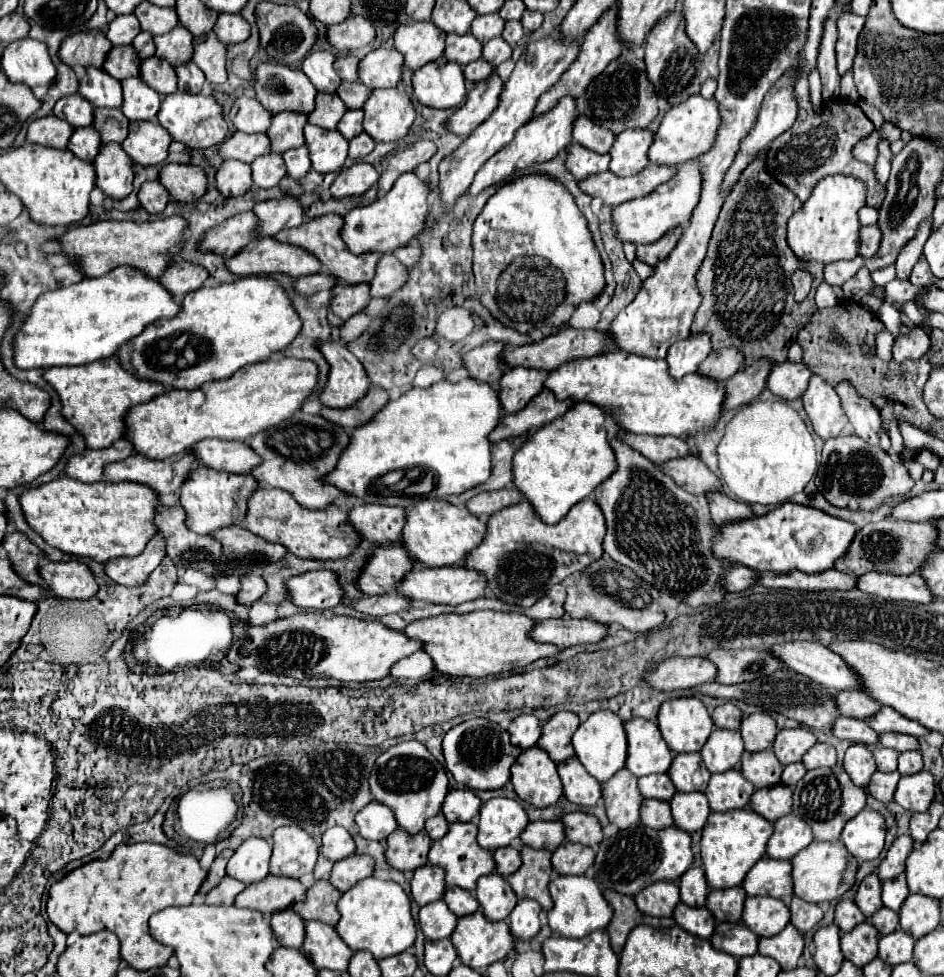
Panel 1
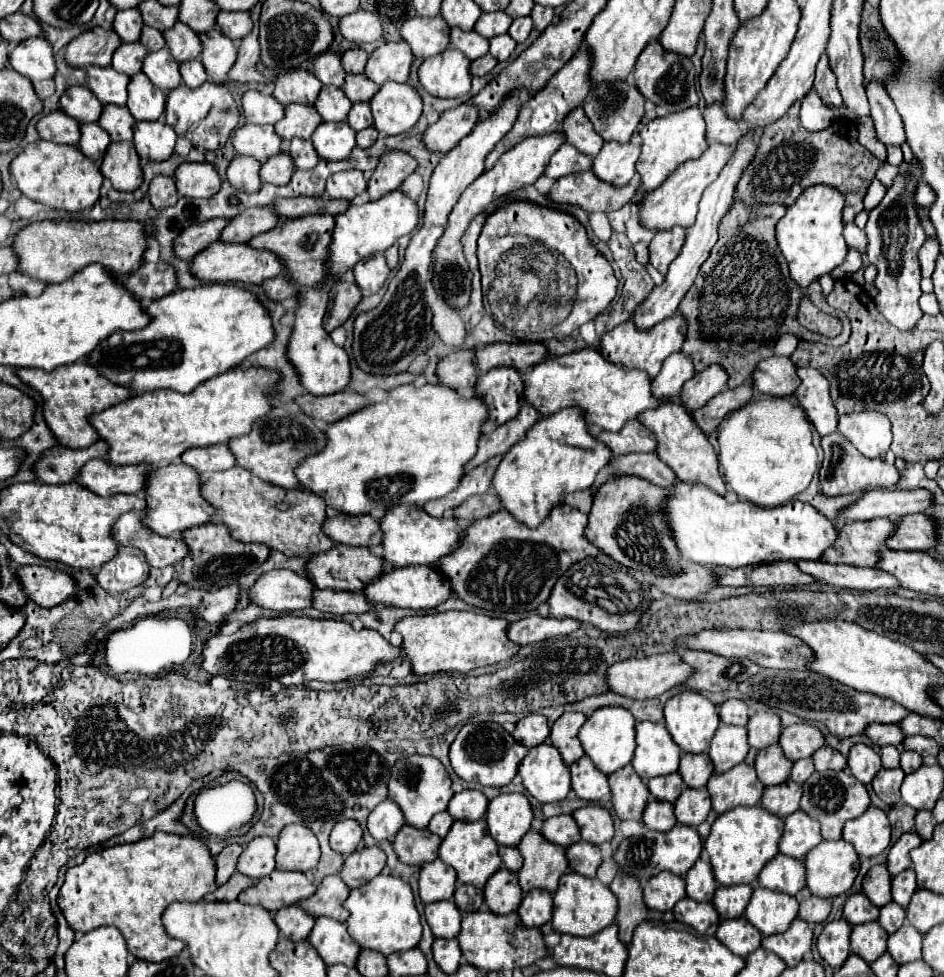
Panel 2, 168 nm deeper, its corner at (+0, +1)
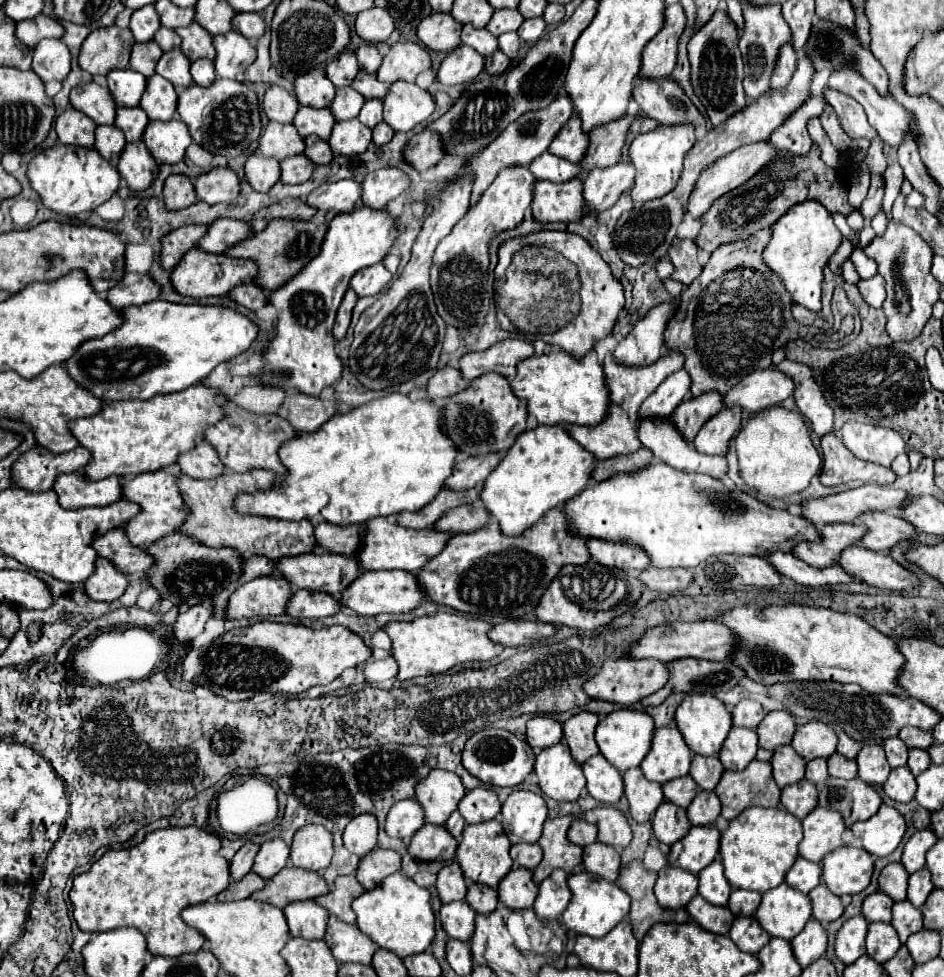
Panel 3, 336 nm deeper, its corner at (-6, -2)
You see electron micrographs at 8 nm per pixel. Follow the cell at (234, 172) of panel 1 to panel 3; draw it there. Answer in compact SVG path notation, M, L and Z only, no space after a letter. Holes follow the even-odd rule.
M253 154L245 162L245 180L255 192L267 192L279 180L279 162Z

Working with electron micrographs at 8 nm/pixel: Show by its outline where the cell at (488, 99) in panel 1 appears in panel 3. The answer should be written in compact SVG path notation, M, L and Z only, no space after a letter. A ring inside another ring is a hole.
M429 128L415 134L405 146L405 160L413 164L417 170L427 170L435 166L443 156L445 156L445 150L443 150L441 138Z

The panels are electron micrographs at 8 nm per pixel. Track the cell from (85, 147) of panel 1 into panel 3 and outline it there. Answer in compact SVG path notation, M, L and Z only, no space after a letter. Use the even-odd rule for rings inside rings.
M97 126L95 130L95 150L115 164L121 150L125 148L125 136L117 126Z

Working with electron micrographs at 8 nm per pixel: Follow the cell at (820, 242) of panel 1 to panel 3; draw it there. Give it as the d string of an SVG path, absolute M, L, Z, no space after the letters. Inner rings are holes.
M805 200L789 208L789 212L785 212L785 216L775 222L773 236L763 252L763 260L773 272L781 276L797 304L817 312L821 308L823 270L829 258L841 246L841 238L841 232L833 224L833 214L823 204L817 204L817 200Z

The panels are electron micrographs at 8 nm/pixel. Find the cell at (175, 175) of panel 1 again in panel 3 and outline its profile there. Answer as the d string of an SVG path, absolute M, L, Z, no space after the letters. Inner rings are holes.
M211 168L193 182L195 194L207 204L233 202L239 194L239 178L231 168Z

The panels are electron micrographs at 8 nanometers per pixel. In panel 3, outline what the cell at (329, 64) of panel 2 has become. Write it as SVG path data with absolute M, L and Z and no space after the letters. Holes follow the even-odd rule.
M345 50L341 52L327 68L325 68L325 74L327 78L337 86L337 88L343 88L343 86L351 86L355 74L359 72L359 64L357 64L357 58L353 52Z

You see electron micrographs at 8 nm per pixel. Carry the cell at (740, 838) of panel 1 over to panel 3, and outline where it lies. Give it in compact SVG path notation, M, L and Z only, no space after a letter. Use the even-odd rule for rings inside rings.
M751 806L741 812L721 832L719 856L725 866L725 878L733 888L767 892L785 880L787 870L799 856L797 844L803 838L801 820L785 812L783 808L759 808ZM743 884L765 884L765 886L743 886Z

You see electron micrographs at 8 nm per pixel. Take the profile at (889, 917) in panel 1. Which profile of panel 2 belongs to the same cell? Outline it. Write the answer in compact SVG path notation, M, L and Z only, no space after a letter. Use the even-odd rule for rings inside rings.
M891 901L891 903L887 903L887 905L881 907L879 925L887 933L895 933L903 923L905 923L905 909L901 905L897 905L895 901Z

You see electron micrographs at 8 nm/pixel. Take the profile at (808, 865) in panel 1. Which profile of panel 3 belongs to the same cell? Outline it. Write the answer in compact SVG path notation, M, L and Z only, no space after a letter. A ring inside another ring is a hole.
M841 846L823 858L823 882L835 896L859 894L869 886L873 862L863 848Z

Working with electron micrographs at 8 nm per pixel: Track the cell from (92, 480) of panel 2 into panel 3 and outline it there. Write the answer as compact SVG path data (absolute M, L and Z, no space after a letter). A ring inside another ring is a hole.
M83 472L63 474L55 480L53 490L59 496L59 504L69 510L107 506L121 500L121 476L109 476L109 480L87 482Z

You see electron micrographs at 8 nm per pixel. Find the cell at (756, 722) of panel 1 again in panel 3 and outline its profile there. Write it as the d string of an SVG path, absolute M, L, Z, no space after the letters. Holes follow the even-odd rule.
M769 712L757 726L759 746L775 750L783 744L789 744L795 732L795 722L789 712Z

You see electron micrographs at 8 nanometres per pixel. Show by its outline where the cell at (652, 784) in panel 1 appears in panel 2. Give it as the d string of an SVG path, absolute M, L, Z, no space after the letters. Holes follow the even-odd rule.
M671 773L671 775L663 775L663 777L653 777L653 779L647 781L647 785L649 785L649 791L651 791L651 795L655 799L669 801L669 803L675 803L675 799L685 789L685 783L683 783L679 773Z

